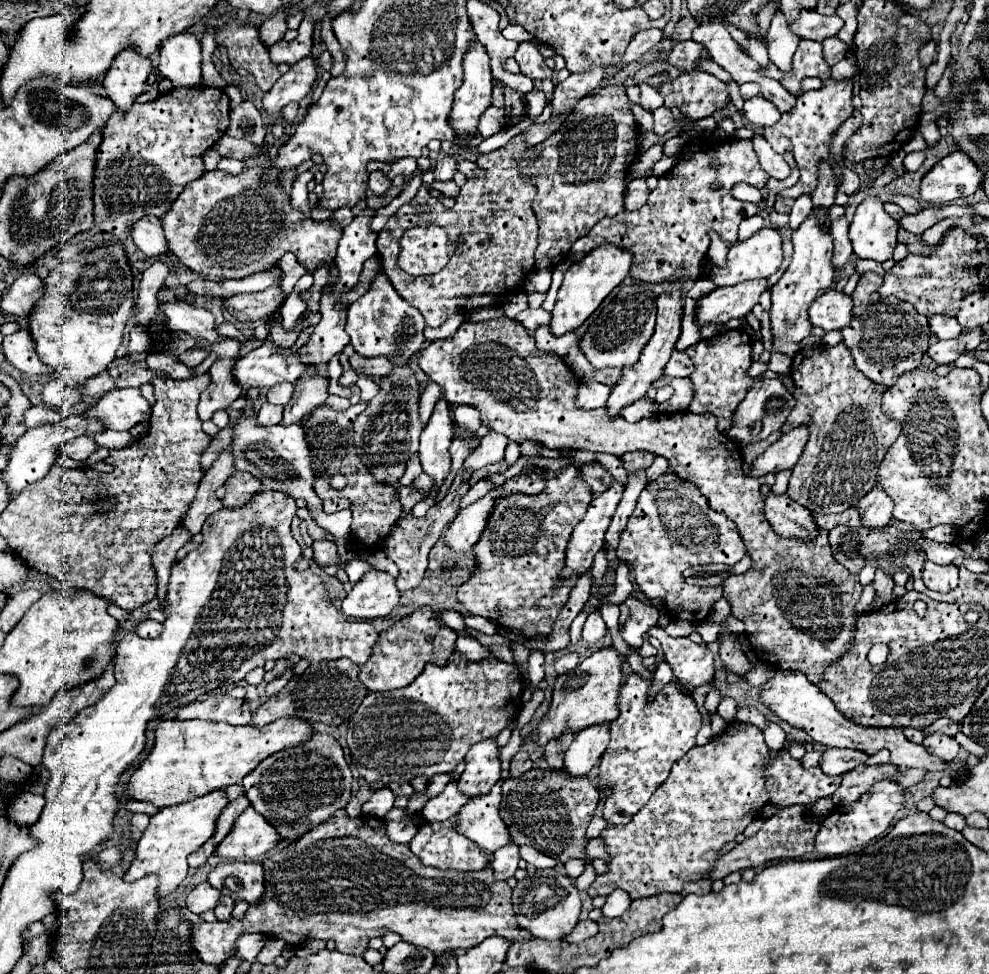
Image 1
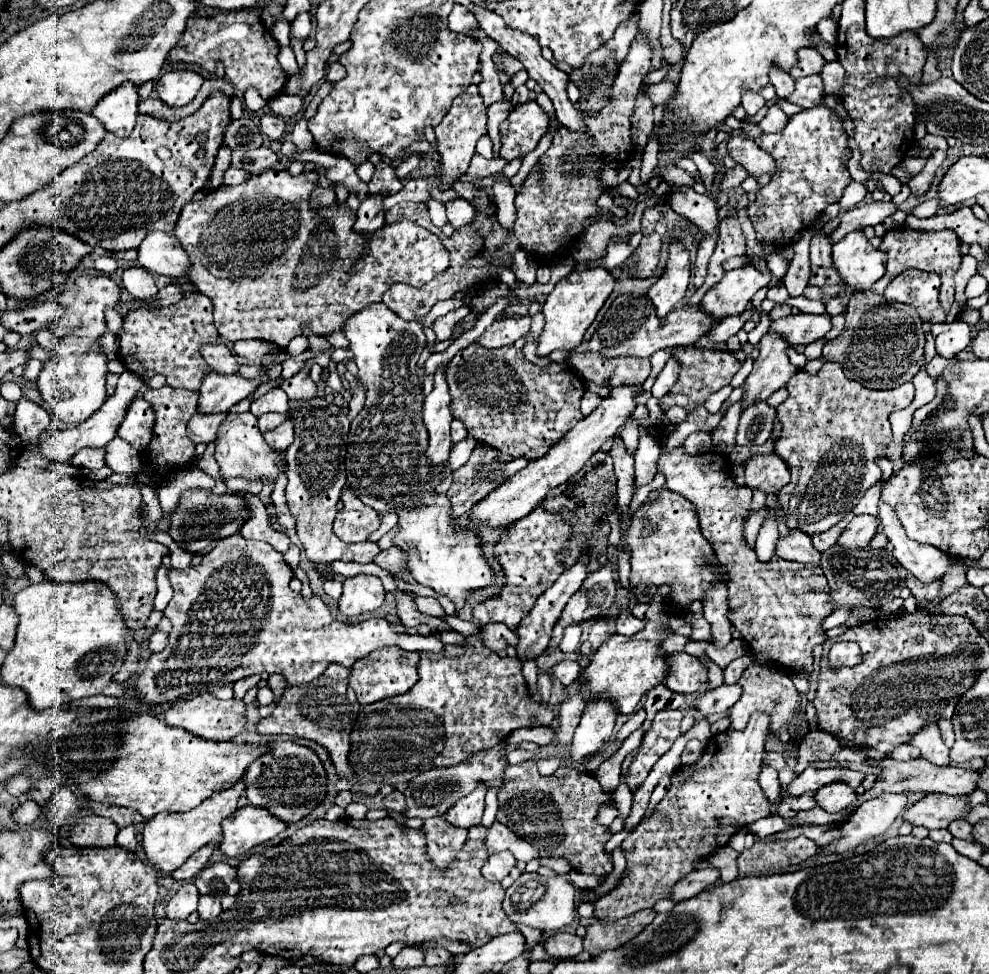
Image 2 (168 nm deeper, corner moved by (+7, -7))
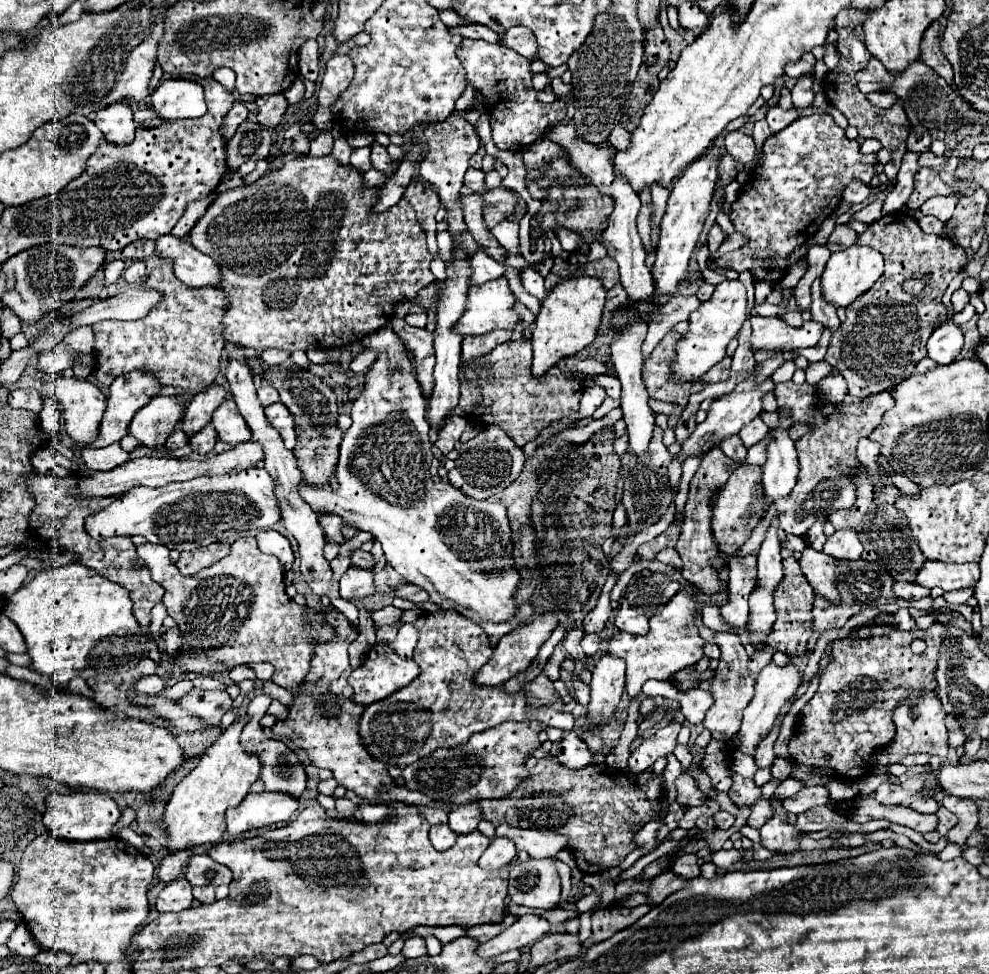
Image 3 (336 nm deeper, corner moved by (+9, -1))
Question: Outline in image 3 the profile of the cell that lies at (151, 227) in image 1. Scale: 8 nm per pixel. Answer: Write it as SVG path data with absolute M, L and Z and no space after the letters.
M172 235L158 237L154 253L156 257L172 261L176 277L192 289L220 287L222 283L222 271L218 263L212 257L198 253L198 249L194 249L186 239L176 239Z

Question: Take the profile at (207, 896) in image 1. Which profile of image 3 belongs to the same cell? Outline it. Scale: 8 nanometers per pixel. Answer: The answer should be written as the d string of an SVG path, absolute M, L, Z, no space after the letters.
M176 879L172 883L168 883L158 899L156 899L156 909L160 913L164 911L184 911L192 905L192 885L186 879Z

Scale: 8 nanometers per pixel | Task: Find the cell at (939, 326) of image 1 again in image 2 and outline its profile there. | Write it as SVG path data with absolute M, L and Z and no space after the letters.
M964 321L952 323L934 323L932 335L936 339L936 353L942 357L954 357L968 347L972 341L970 325Z

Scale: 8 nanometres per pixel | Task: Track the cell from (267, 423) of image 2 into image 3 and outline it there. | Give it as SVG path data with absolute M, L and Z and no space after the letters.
M274 403L274 405L266 407L266 417L268 417L270 425L276 427L278 433L282 435L286 447L288 447L288 449L294 449L294 445L296 445L294 419L292 419L290 411L286 409L286 405L282 405L282 403Z

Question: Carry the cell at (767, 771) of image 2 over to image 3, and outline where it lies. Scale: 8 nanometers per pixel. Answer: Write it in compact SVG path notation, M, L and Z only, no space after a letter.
M772 801L772 805L776 809L776 817L766 821L760 829L762 845L774 853L796 853L800 849L800 831L786 823L786 809L782 809L780 801Z

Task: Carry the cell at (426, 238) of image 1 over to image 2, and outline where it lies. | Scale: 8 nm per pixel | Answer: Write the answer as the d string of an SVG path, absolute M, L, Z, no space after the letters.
M264 171L260 175L250 175L248 181L240 183L240 185L220 185L218 189L206 193L200 203L196 201L190 201L182 207L182 213L180 213L180 219L174 227L174 235L176 239L180 241L180 245L184 247L184 251L188 253L188 259L190 259L190 269L188 269L188 279L190 283L204 295L208 295L214 303L214 325L220 333L220 337L236 343L240 339L262 339L262 341L270 341L274 345L278 345L280 349L286 349L286 345L290 343L292 337L300 335L302 333L302 323L308 323L312 333L316 335L326 335L330 331L338 331L344 323L344 319L348 319L348 315L354 315L356 311L364 309L366 305L370 303L378 303L382 301L382 295L384 291L392 285L392 283L406 283L406 285L412 285L412 287L420 287L428 281L432 281L436 275L440 275L442 271L448 269L450 265L450 253L446 251L446 247L442 245L442 241L426 231L424 227L412 223L412 221L406 221L402 219L400 223L394 223L392 227L382 227L378 231L378 235L370 235L368 239L362 239L360 235L356 235L352 231L352 223L356 219L356 213L342 207L342 205L334 205L334 207L328 207L328 209L320 209L320 211L312 211L308 207L308 199L310 199L310 193L314 189L314 185L318 183L318 175L316 173L302 173L298 177L292 177L288 171Z

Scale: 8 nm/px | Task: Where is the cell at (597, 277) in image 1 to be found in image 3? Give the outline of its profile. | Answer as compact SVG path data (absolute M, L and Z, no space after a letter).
M570 277L560 281L542 301L542 309L532 327L532 347L534 347L534 361L532 361L532 375L544 377L560 359L572 357L588 347L600 329L602 309L604 309L606 291L600 279L594 277Z

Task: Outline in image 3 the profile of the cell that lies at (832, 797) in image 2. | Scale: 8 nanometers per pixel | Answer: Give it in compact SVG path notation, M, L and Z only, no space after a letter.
M816 785L816 787L802 787L794 797L788 797L782 801L784 809L790 813L804 813L816 805L830 805L830 797L828 797L828 789L824 785Z

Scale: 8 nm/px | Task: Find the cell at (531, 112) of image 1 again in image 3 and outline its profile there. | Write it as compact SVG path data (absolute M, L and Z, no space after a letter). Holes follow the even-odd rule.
M464 39L460 47L456 49L456 55L466 69L468 85L478 93L482 89L482 95L486 97L486 109L488 109L490 127L492 127L492 141L498 149L522 151L524 147L542 139L544 133L550 129L550 125L558 124L566 116L567 101L573 97L567 94L553 103L538 101L532 85L533 73L530 59L518 55L506 45L492 45L486 41ZM500 82L503 82L503 87L504 83L506 86L508 84L509 88L499 88ZM497 90L500 90L502 94L500 101L497 101Z

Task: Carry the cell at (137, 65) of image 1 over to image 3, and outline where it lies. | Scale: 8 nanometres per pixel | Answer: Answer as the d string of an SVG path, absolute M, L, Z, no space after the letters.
M118 101L118 103L98 111L94 123L98 125L98 129L102 131L102 135L108 143L126 145L126 143L134 141L136 123L132 121L132 109L130 109L128 101Z

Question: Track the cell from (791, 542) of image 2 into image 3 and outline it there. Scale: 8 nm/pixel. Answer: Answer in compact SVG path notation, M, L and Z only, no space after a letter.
M806 547L802 551L800 567L802 567L804 577L808 579L808 583L816 595L828 599L834 605L842 603L842 597L836 587L836 561L834 561L834 557L818 553L812 547Z

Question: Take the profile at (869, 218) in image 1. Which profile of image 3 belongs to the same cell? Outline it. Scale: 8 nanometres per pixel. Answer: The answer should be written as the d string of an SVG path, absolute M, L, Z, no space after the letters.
M852 245L844 251L838 251L838 253L830 255L830 259L826 263L826 269L820 277L822 297L834 307L848 307L860 295L864 295L878 281L878 277L882 273L884 273L884 261L882 261L882 255L878 251Z

